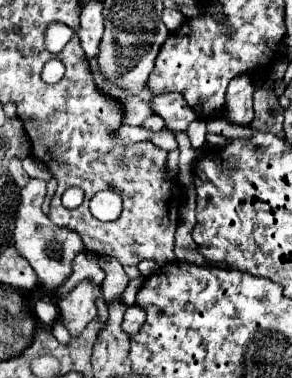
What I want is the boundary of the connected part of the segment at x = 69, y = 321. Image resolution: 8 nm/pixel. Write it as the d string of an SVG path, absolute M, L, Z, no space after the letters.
M81 282L71 294L67 294L59 306L59 320L71 336L79 336L85 326L97 316L95 300L101 296L101 286Z

